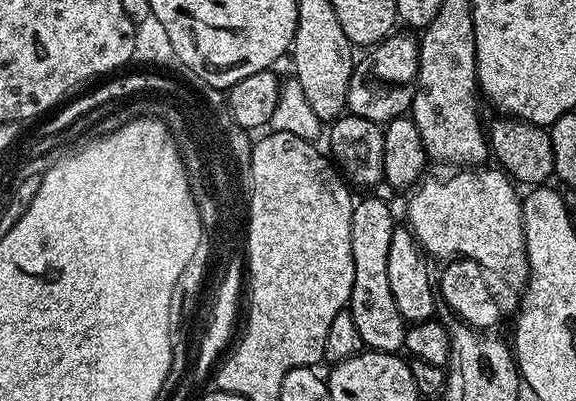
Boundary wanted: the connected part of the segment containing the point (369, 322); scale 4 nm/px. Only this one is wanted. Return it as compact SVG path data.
M365 195L365 200L357 199L352 206L350 218L350 250L354 250L354 290L348 299L347 311L351 312L358 325L358 334L362 334L365 349L374 352L399 353L404 347L404 329L406 322L398 314L394 302L394 293L390 290L390 281L386 266L389 263L390 238L398 227L392 221L393 205L379 201L374 195Z

